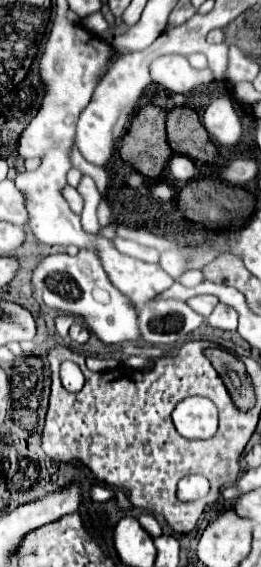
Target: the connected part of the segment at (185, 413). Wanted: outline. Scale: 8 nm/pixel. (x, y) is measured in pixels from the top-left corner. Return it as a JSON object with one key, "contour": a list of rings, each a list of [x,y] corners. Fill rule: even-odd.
{"contour":[[[200,396],[182,400],[174,408],[172,420],[176,430],[184,438],[210,438],[216,434],[218,428],[216,406],[212,404],[212,400]]]}

